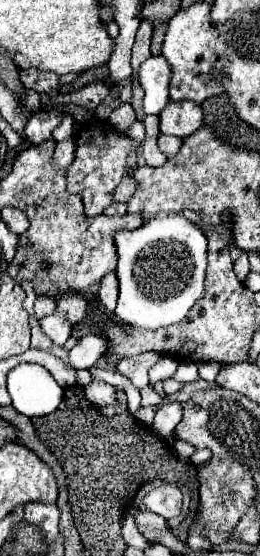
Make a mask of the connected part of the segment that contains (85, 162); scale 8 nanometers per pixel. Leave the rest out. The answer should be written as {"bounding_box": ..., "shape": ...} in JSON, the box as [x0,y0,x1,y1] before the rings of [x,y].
{"bounding_box":[68,122,132,216],"shape":[[[92,122],[78,130],[76,146],[76,160],[68,168],[68,190],[72,188],[74,194],[82,194],[86,216],[98,216],[112,202],[112,190],[120,184],[126,172],[126,156],[132,148],[132,138],[116,134],[106,124]]]}

